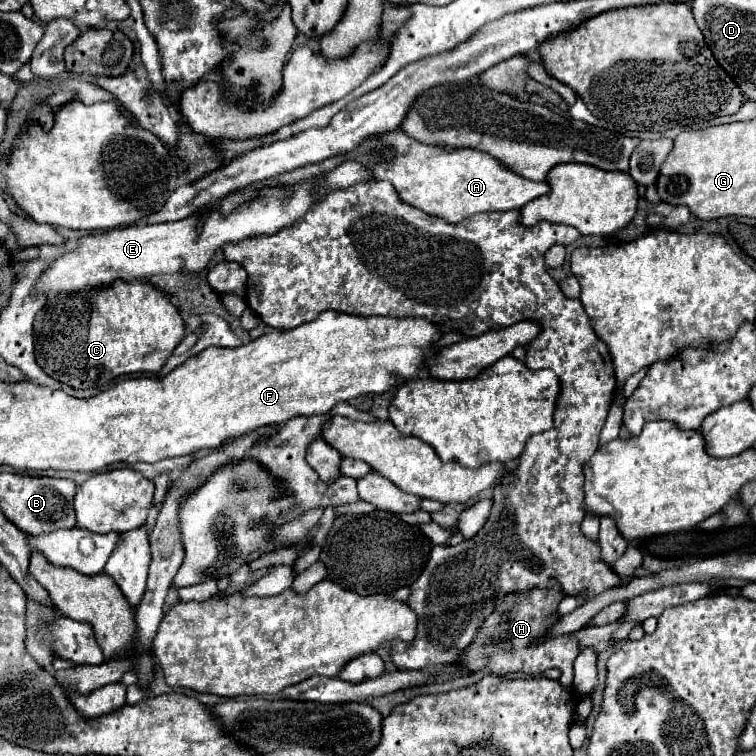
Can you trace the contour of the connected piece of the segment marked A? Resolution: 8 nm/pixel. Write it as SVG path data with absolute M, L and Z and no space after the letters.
M390 131L388 135L372 137L364 141L358 149L352 153L344 153L338 157L330 157L322 163L309 164L298 169L281 173L272 179L266 179L254 183L252 187L246 187L238 193L230 193L226 199L222 199L222 213L228 215L234 207L238 207L242 201L254 197L258 189L275 187L286 183L296 183L302 179L308 179L320 171L330 171L342 159L358 159L366 167L374 171L374 177L378 181L390 181L400 199L428 215L436 215L444 219L446 223L458 223L470 215L486 213L486 211L510 211L510 209L522 209L528 201L544 195L550 191L550 185L546 181L536 183L530 181L506 165L498 163L492 155L478 151L478 149L448 149L440 151L438 147L430 147L426 143L414 141L404 131Z

